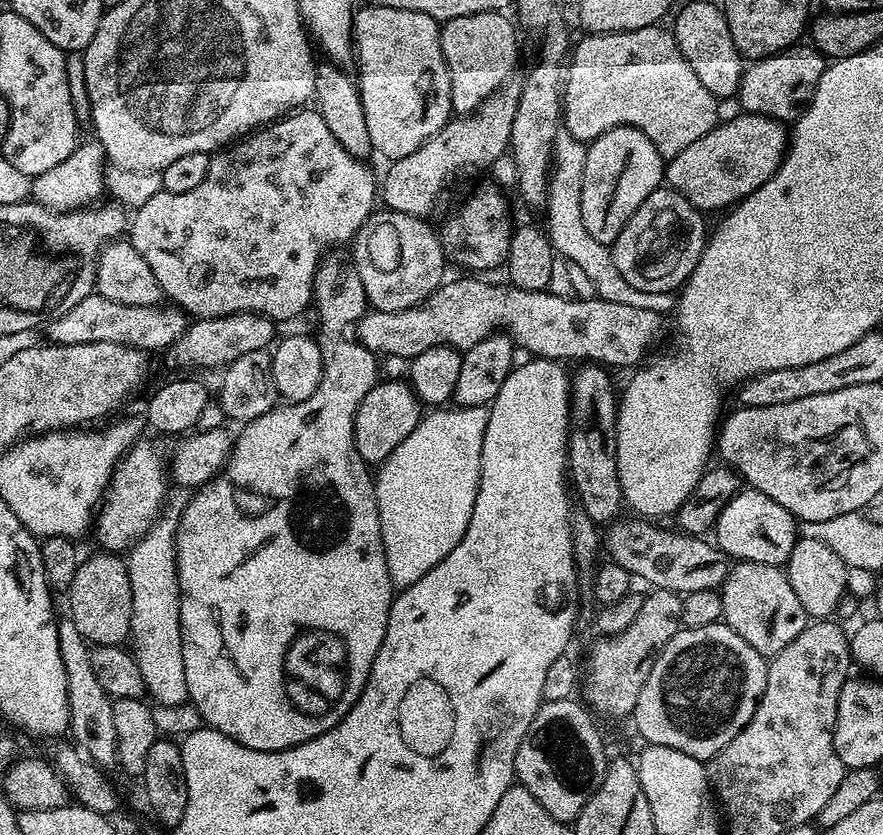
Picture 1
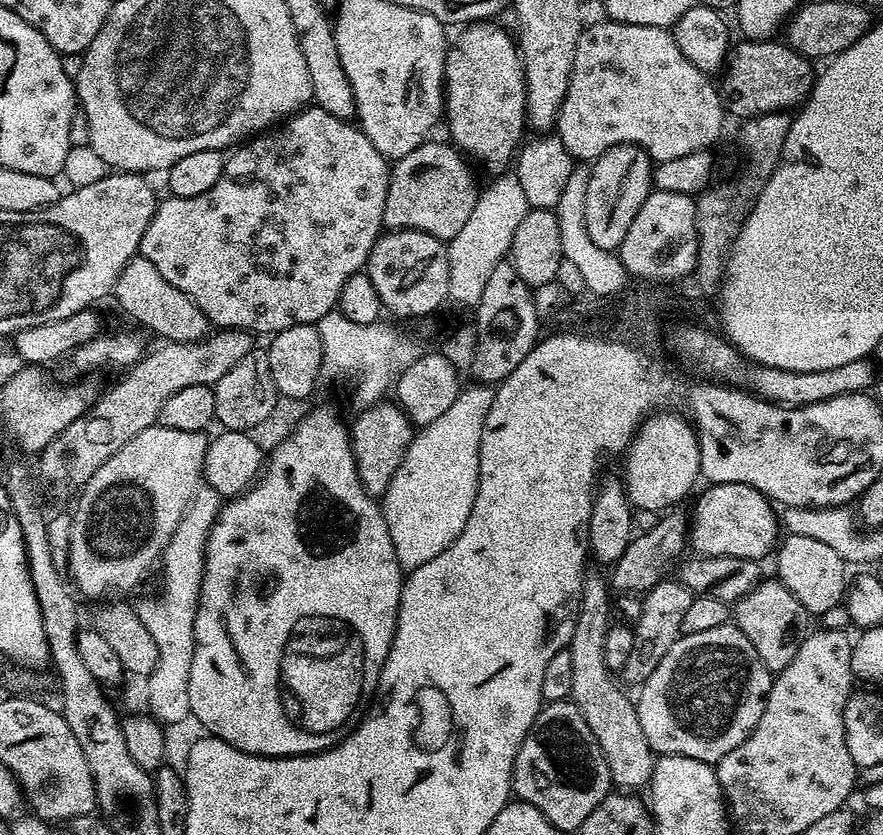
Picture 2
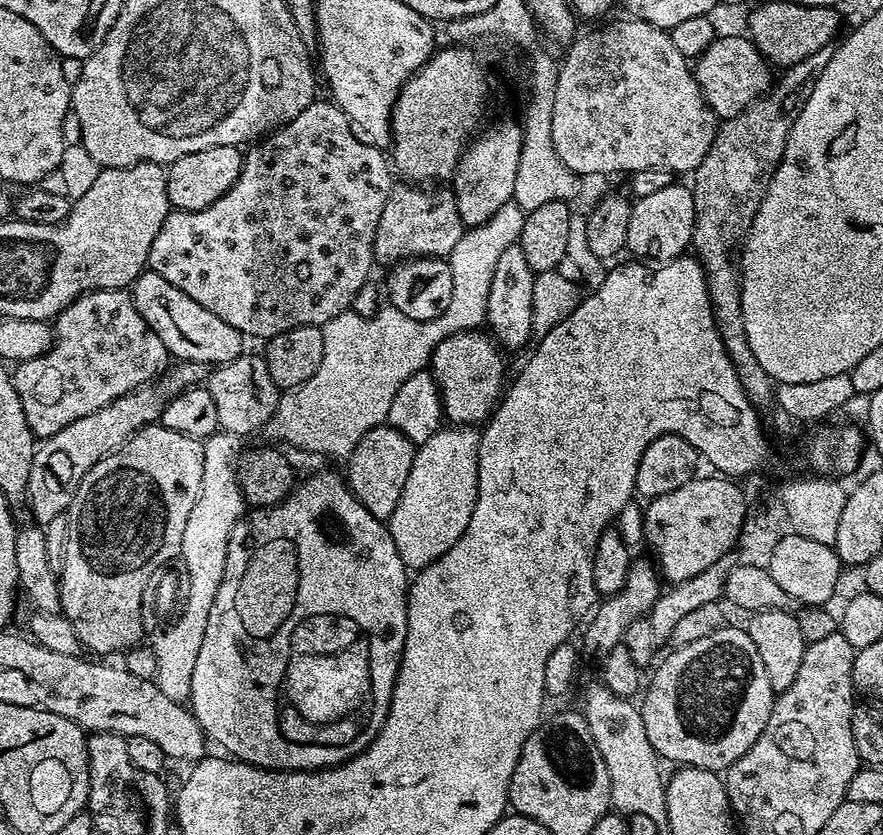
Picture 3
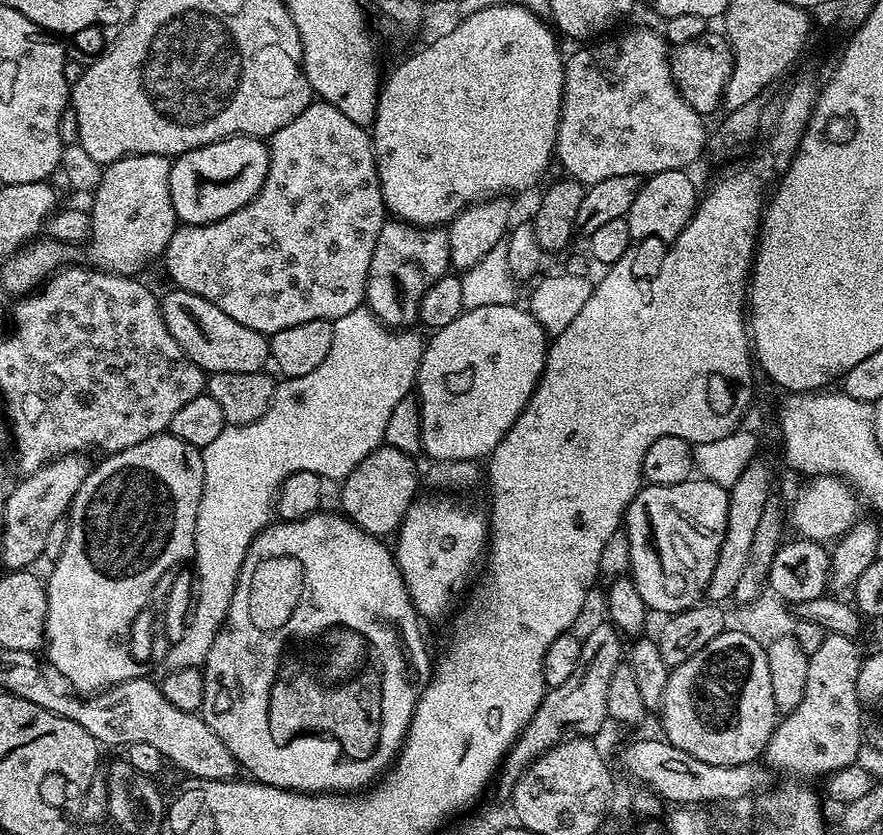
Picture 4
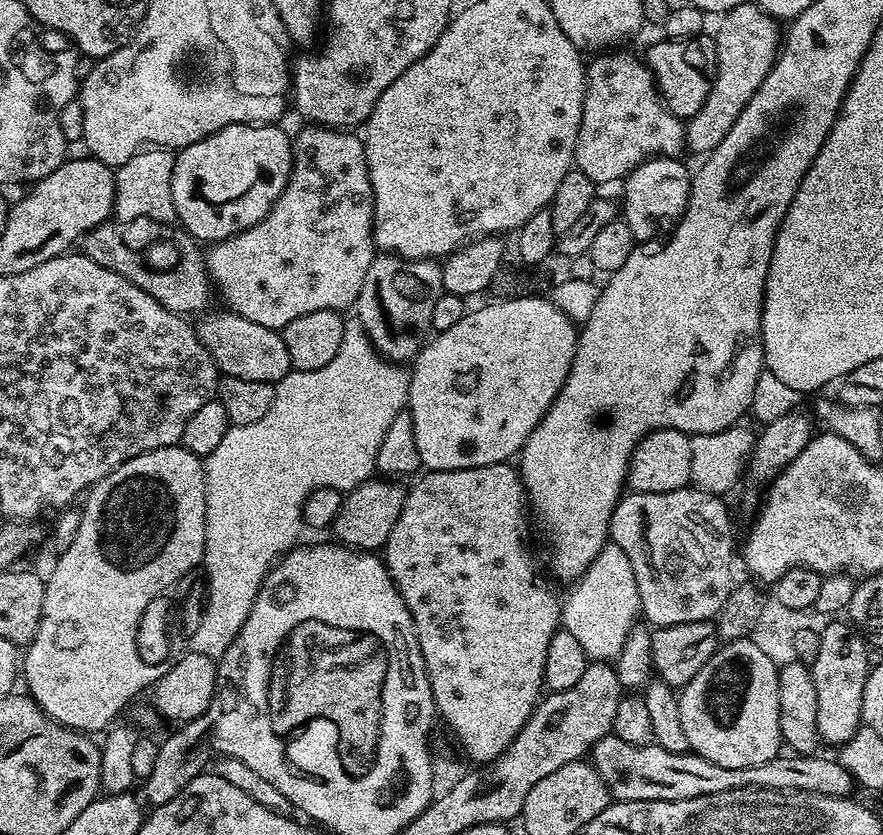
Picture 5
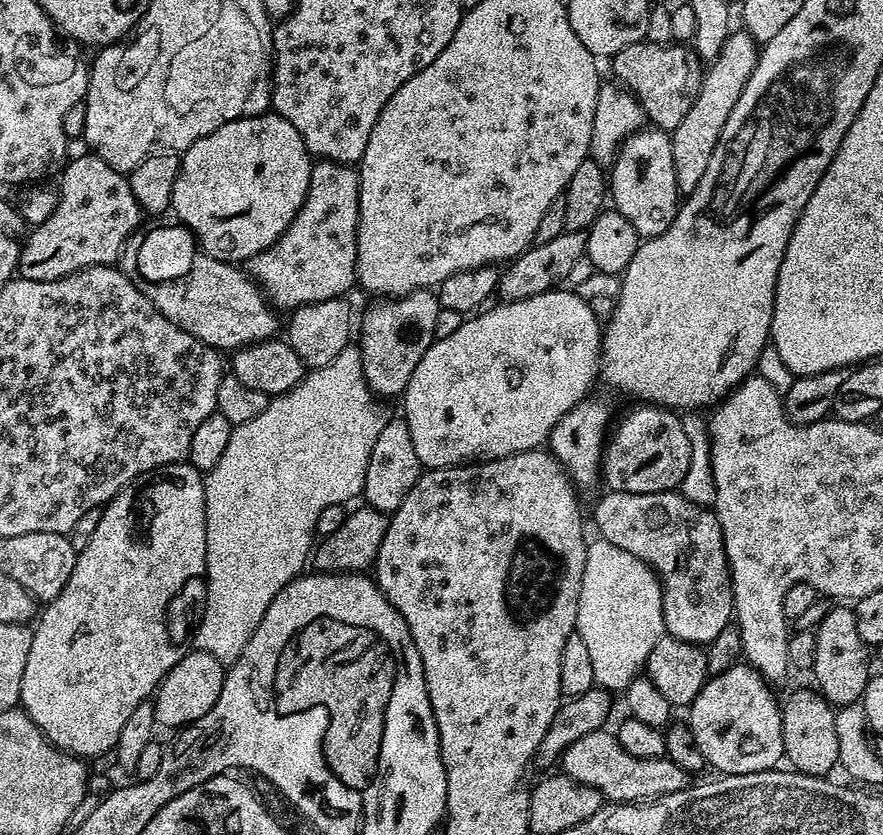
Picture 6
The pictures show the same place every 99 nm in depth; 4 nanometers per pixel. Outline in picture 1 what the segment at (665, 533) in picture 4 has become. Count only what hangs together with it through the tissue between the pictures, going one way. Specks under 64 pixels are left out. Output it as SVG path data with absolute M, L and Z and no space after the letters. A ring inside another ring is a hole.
M745 487L716 519L714 544L729 557L750 564L787 565L798 539L798 521L774 498Z

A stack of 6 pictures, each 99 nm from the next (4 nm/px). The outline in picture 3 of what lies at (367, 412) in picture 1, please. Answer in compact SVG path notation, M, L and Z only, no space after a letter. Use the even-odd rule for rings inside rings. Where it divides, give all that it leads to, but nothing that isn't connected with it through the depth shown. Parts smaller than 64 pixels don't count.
M381 426L365 434L362 442L358 442L358 446L354 446L354 450L346 457L346 483L358 498L358 502L362 502L362 506L366 506L366 510L370 510L374 518L386 522L394 514L394 506L398 506L398 498L402 498L402 488L406 486L406 478L410 475L410 466L414 462L416 450L417 445L412 444L410 438L406 438L398 430Z

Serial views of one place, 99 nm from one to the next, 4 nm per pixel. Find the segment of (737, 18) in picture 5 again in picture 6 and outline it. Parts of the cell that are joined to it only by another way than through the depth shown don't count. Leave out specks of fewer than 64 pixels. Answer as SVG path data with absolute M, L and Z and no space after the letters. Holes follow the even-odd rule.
M736 31L728 35L716 59L707 65L698 98L694 98L694 106L690 106L686 118L682 118L682 122L678 122L678 126L670 132L674 150L674 178L678 182L680 195L684 198L691 194L698 182L702 182L702 174L706 174L706 166L714 154L714 146L718 146L722 126L726 126L730 110L734 110L738 98L742 98L742 90L760 57L756 39L749 32Z

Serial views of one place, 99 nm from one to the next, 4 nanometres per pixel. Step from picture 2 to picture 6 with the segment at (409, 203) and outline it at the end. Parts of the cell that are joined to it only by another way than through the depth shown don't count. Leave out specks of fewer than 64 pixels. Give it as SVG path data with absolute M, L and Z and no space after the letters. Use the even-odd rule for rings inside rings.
M420 288L405 296L380 298L364 312L364 321L358 324L358 347L362 358L362 372L372 395L403 397L410 378L422 354L436 341L434 325L438 323L440 298L435 291Z

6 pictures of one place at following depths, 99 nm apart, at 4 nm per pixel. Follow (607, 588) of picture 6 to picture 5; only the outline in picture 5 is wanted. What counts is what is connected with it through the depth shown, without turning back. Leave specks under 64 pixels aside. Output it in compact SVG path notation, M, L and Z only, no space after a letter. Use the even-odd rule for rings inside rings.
M614 543L605 544L604 548L590 562L588 569L579 580L571 585L572 593L562 604L563 631L574 634L574 638L586 650L589 661L612 662L619 656L624 639L637 627L641 615L640 595L634 582L630 558Z

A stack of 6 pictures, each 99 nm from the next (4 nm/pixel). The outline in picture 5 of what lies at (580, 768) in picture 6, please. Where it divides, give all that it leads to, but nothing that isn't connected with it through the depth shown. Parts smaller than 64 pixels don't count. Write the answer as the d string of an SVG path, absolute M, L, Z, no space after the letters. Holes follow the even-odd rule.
M609 734L592 745L590 763L616 800L685 800L706 794L722 794L722 790L735 788L773 788L802 790L827 796L852 796L854 781L846 766L842 766L839 759L827 760L820 755L781 754L762 766L727 768L691 751L671 753L655 742L646 746L634 746Z

